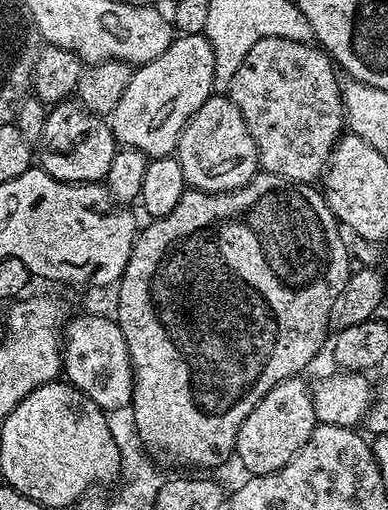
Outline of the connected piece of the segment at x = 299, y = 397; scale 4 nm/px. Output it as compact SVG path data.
M297 376L277 383L277 387L263 396L261 403L257 403L257 407L253 407L253 411L249 411L241 423L241 431L237 431L235 440L234 456L237 461L239 457L240 463L248 469L248 474L272 473L285 467L285 463L289 463L289 459L293 459L293 455L297 455L301 447L309 443L309 435L313 435L317 422L311 385L303 380L302 376Z

